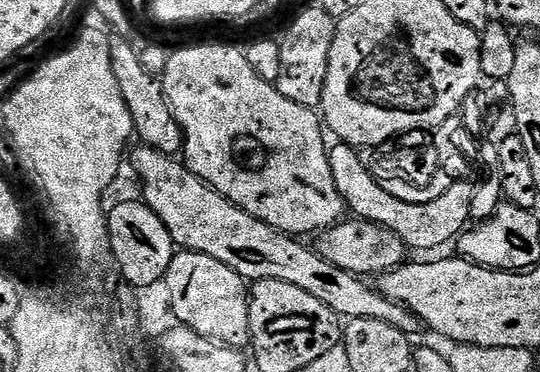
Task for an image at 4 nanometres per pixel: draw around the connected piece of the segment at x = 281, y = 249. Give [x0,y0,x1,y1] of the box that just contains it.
[136,147,422,335]

